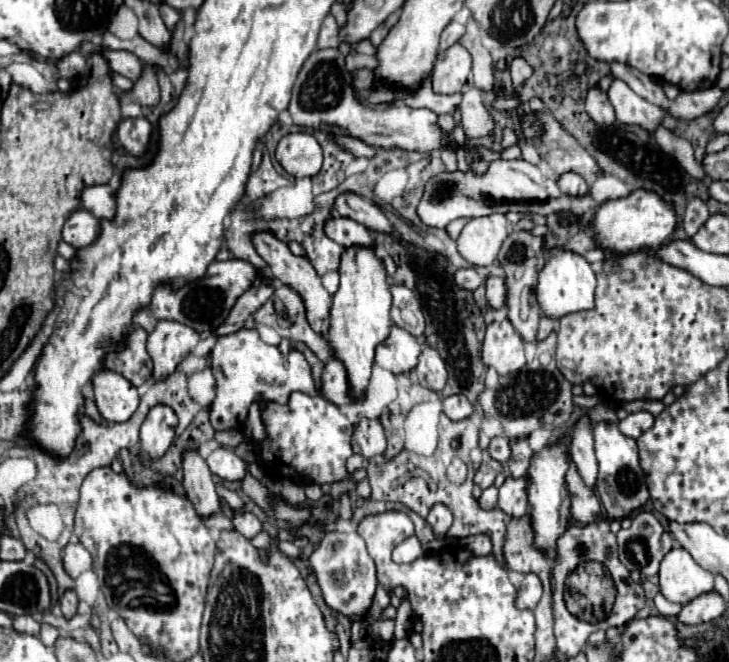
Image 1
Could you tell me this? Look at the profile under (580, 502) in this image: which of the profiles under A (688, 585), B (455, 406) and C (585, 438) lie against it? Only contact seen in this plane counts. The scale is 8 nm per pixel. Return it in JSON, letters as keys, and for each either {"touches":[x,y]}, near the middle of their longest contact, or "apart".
{"A":"apart","B":"apart","C":{"touches":[580,476]}}

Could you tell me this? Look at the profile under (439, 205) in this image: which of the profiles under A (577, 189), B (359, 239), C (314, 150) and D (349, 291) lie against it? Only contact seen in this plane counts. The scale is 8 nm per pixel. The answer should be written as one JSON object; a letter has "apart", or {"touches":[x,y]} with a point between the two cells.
{"A":{"touches":[568,194]},"B":"apart","C":"apart","D":"apart"}

